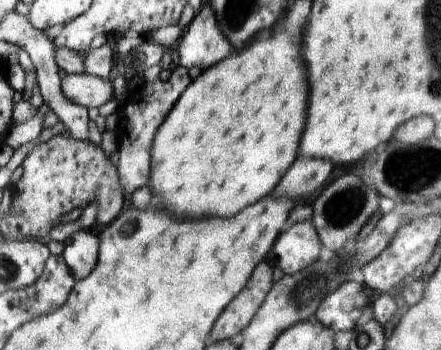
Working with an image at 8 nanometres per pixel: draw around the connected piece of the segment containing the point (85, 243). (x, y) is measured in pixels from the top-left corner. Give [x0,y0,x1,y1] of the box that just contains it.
[62,229,100,281]

